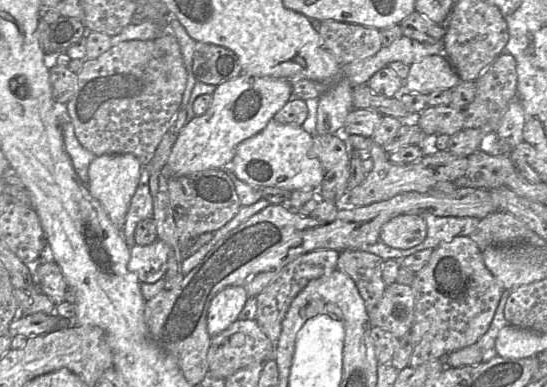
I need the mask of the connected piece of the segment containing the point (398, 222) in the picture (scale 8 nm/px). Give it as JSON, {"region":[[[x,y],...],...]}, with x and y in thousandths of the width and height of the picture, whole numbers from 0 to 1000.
{"region":[[[733,553],[698,584],[693,618],[711,638],[742,646],[771,628],[779,610],[781,581],[768,556]]]}

